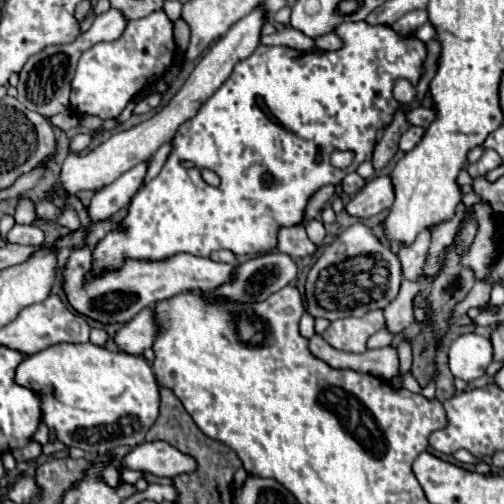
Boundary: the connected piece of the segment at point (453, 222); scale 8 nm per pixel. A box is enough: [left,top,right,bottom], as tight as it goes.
[424,217,460,273]

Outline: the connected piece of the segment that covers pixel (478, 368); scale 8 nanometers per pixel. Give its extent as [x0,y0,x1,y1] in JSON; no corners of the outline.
[448,333,492,381]

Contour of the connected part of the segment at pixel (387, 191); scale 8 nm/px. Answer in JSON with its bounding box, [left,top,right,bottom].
[346,175,394,219]

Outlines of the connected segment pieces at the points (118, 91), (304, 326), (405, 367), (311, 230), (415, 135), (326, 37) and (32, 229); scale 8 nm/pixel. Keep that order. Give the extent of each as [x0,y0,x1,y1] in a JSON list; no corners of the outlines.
[[70,11,176,119],[300,311,316,339],[398,341,412,373],[302,219,326,245],[400,125,424,151],[314,33,340,51],[8,225,44,247]]

